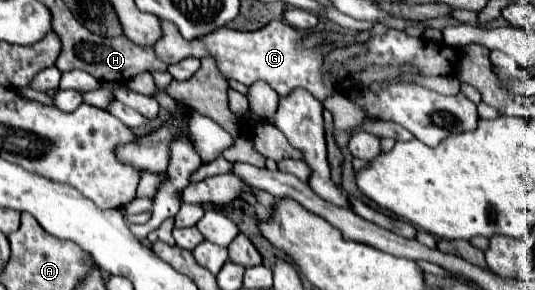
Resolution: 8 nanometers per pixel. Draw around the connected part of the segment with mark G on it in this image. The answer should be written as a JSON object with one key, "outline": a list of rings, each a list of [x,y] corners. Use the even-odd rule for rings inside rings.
{"outline":[[[162,21],[162,37],[154,45],[154,53],[166,63],[178,63],[186,57],[214,57],[222,75],[232,77],[244,85],[252,85],[254,81],[262,79],[272,85],[280,95],[288,95],[292,89],[302,87],[308,89],[316,99],[324,101],[328,97],[328,87],[322,83],[322,63],[324,55],[318,47],[314,49],[298,49],[296,43],[302,39],[304,33],[296,31],[294,27],[282,21],[270,21],[258,31],[236,31],[230,27],[220,27],[206,37],[186,41],[178,27]]]}

